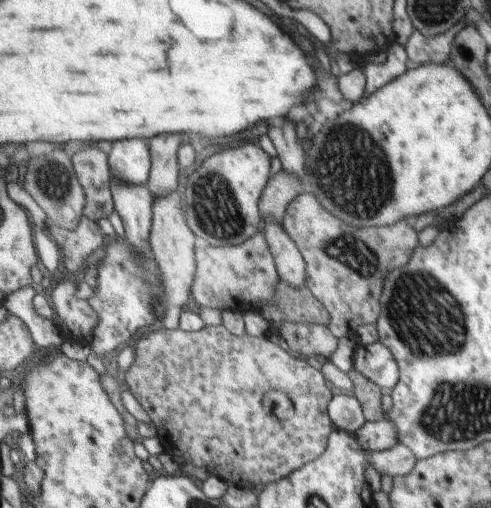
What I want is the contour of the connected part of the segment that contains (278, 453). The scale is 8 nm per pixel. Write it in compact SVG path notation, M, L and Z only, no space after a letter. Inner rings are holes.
M203 325L198 331L183 331L179 328L165 329L157 328L154 331L149 331L146 335L143 335L135 344L135 355L133 363L129 366L129 369L125 374L122 374L121 378L126 388L132 393L134 398L142 405L142 408L148 413L157 429L157 435L159 436L163 446L173 455L177 460L179 466L205 466L206 470L210 473L219 476L223 481L225 480L230 485L237 485L239 487L251 488L261 484L266 485L269 482L279 482L287 474L293 470L301 468L306 465L307 462L314 461L315 458L323 454L323 450L326 449L327 436L330 436L331 425L330 417L327 414L327 406L333 396L330 390L330 384L324 380L324 376L320 371L315 370L307 364L305 358L293 355L289 350L283 350L276 343L270 342L268 336L255 338L251 335L243 334L241 336L233 336L228 330L225 330L223 325L207 326ZM265 390L279 390L283 392L287 398L293 403L293 415L289 420L275 420L271 416L267 416L267 412L263 410L261 406L261 396L265 394ZM201 412L209 412L209 416L213 418L209 426L201 426Z

